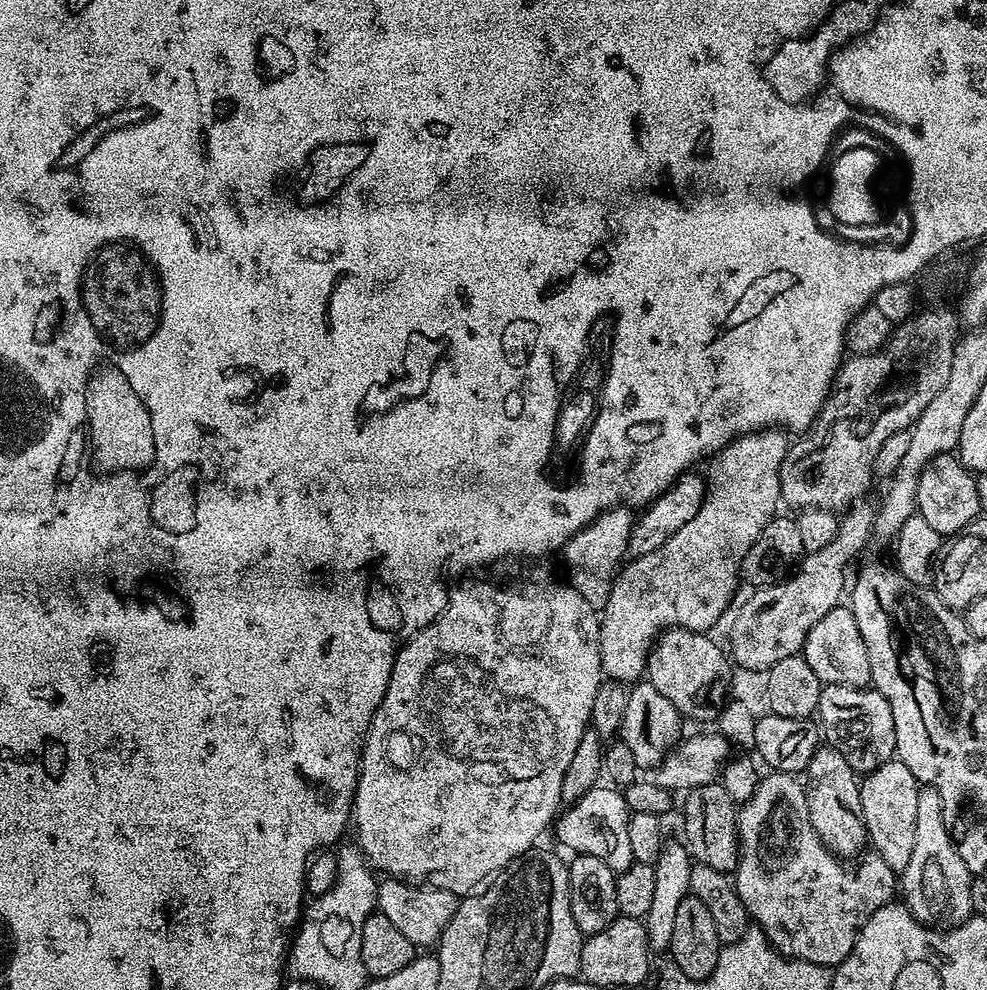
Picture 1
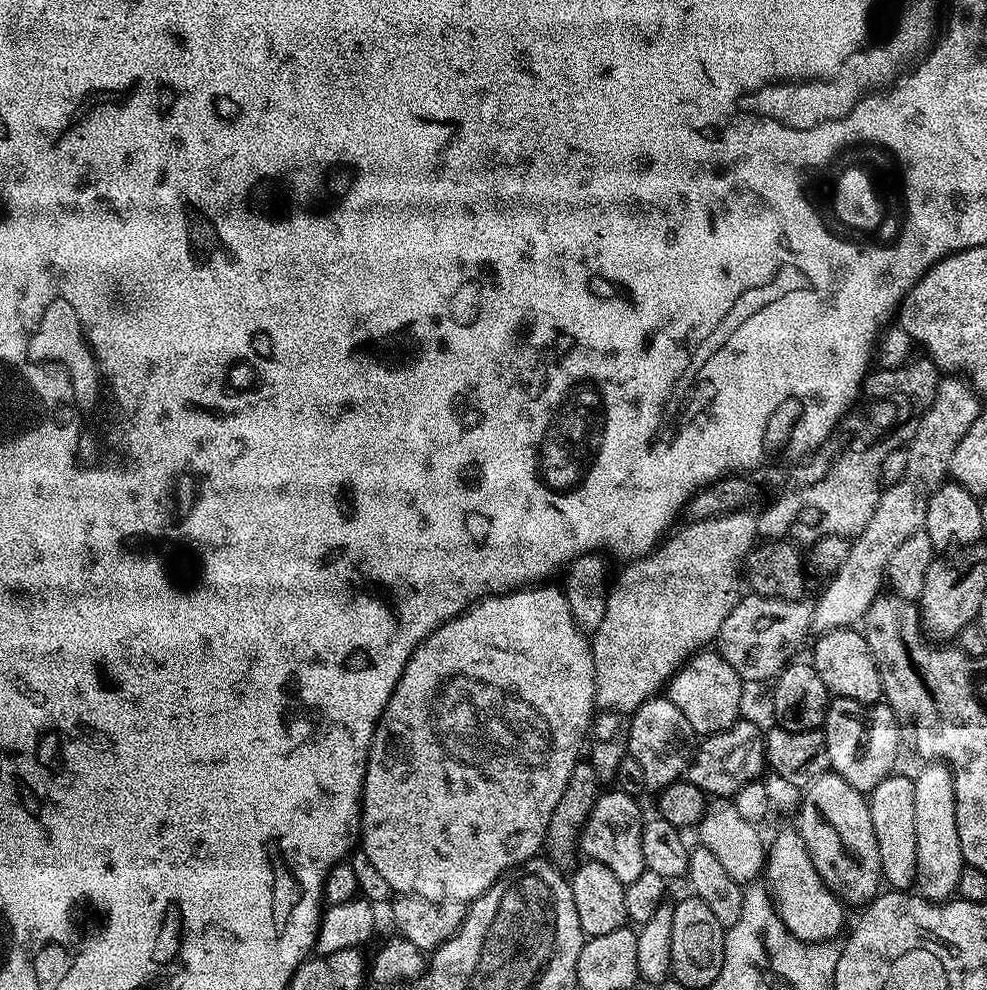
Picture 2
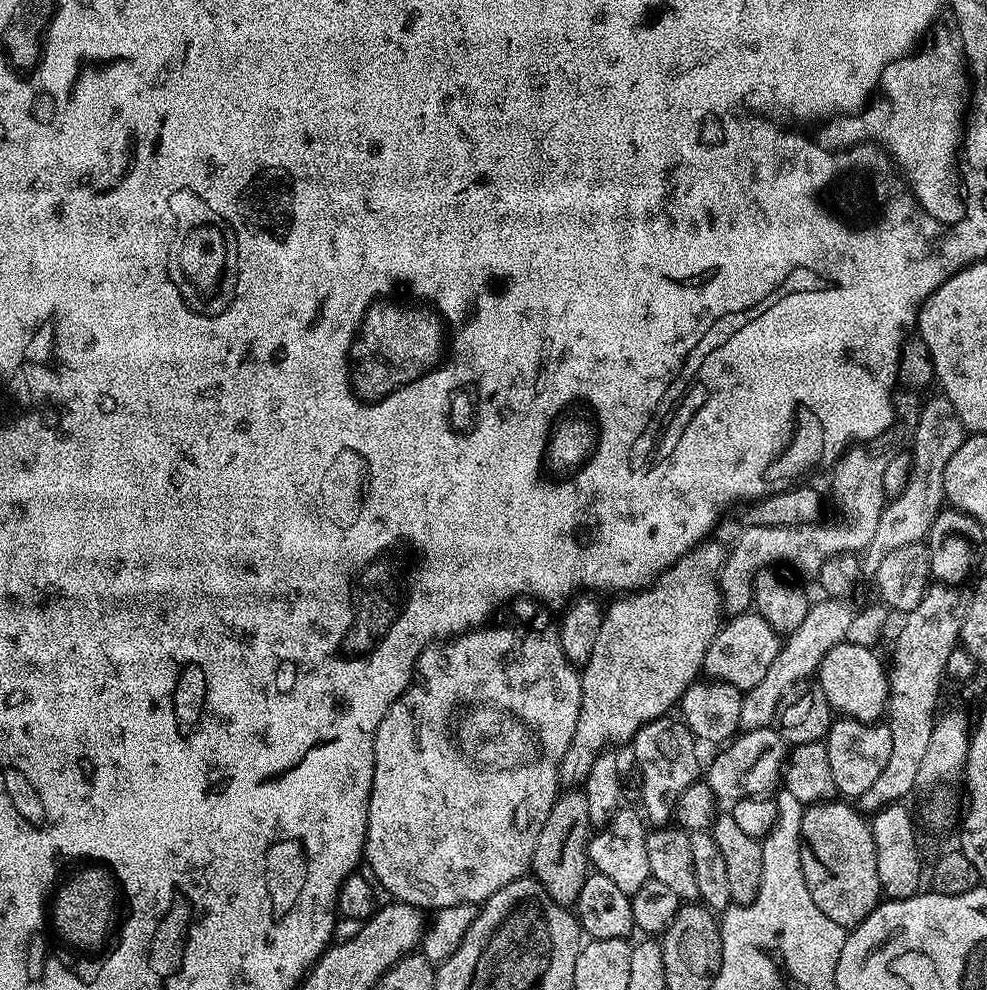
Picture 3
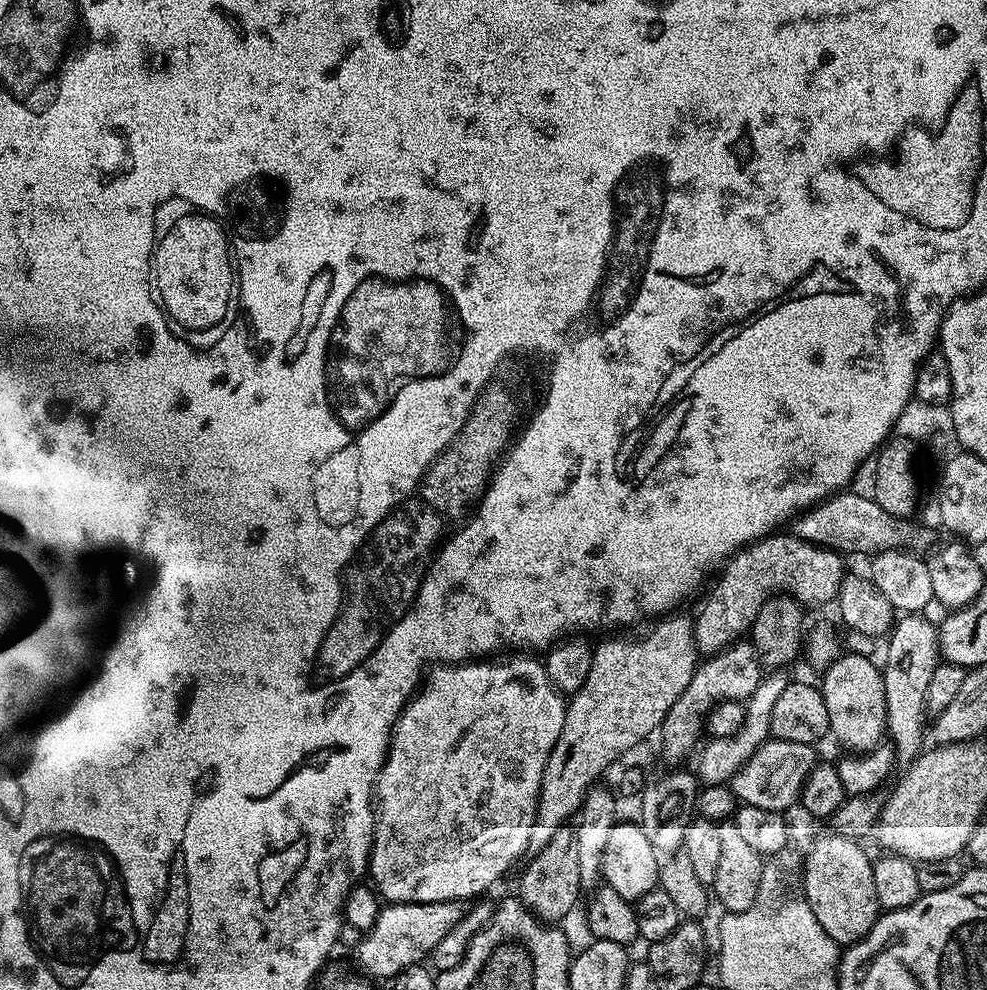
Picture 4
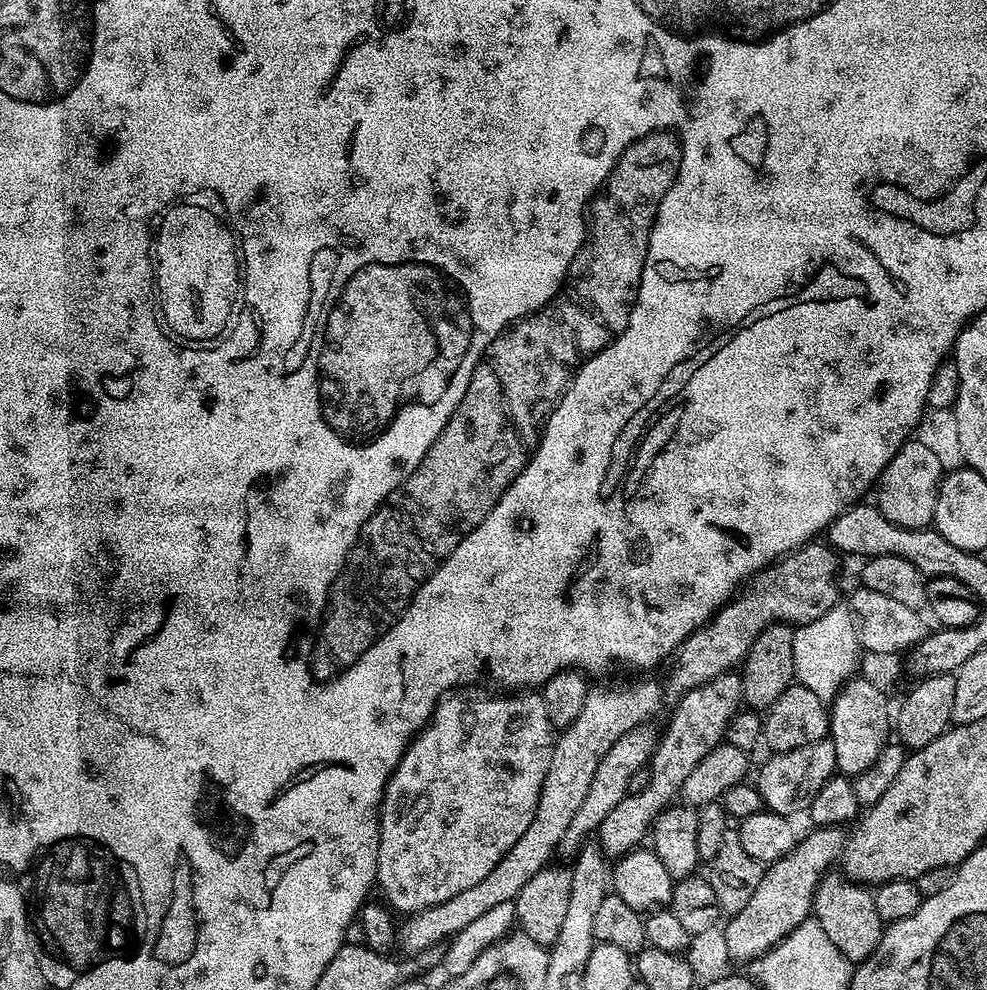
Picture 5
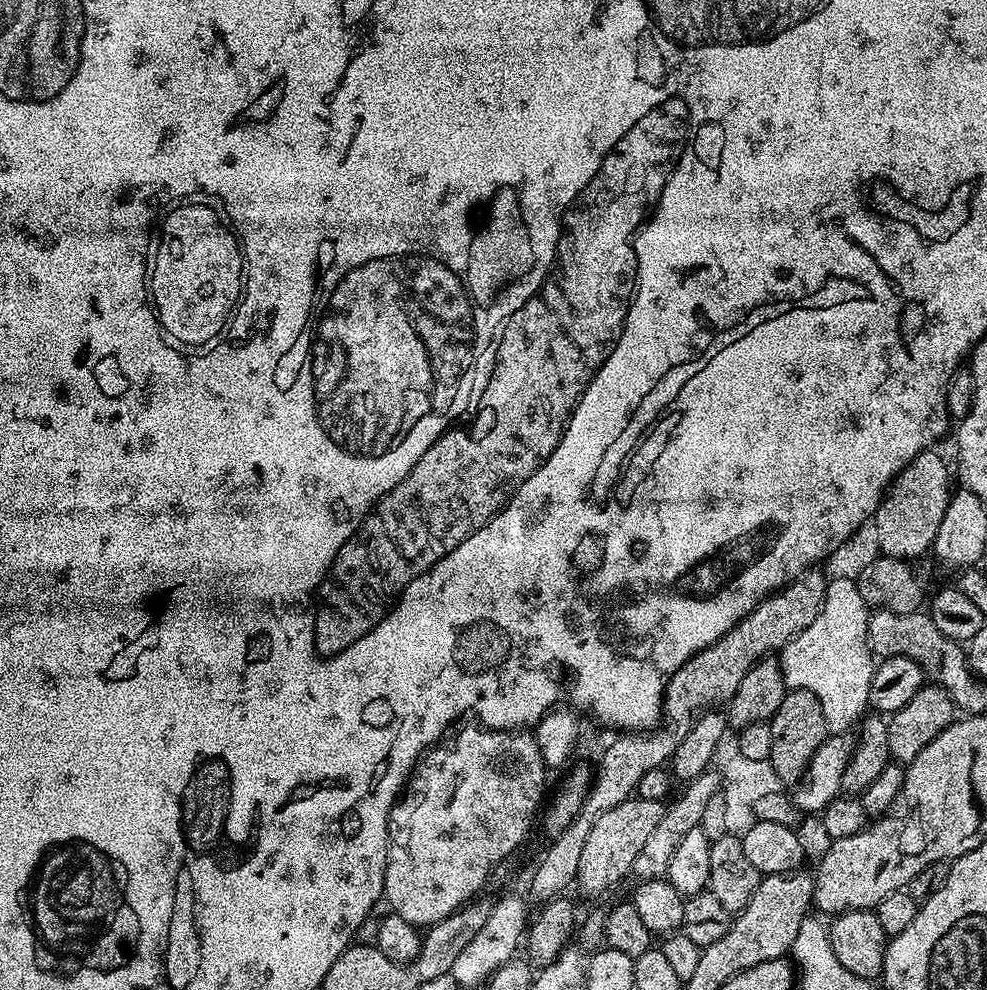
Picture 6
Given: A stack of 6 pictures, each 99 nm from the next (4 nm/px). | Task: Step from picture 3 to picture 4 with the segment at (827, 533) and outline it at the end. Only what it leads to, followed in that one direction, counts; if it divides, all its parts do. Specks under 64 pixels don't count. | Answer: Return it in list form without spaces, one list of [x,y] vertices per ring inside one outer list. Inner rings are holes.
[[[791,534],[763,536],[747,544],[731,556],[719,569],[716,585],[708,601],[700,608],[700,620],[695,625],[696,646],[701,653],[715,654],[730,644],[737,643],[740,636],[751,629],[758,618],[758,610],[771,596],[781,594],[794,597],[805,609],[812,610],[819,604],[830,605],[837,599],[846,569],[845,557],[830,548],[819,548]]]

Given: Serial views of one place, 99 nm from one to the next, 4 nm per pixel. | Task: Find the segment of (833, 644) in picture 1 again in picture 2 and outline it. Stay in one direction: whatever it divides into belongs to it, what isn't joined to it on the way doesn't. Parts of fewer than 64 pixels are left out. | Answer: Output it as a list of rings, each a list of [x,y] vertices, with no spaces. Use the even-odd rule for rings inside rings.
[[[835,628],[829,632],[819,633],[815,637],[816,645],[812,648],[810,663],[818,670],[818,678],[826,685],[833,697],[850,698],[863,704],[881,703],[884,691],[874,654],[866,642],[863,631],[851,628]]]

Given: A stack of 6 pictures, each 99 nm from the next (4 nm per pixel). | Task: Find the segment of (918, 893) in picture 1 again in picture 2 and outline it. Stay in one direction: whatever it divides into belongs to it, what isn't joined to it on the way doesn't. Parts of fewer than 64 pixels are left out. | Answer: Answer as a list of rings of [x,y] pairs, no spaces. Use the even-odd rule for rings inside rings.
[[[928,762],[914,776],[914,834],[918,838],[918,866],[915,891],[924,899],[947,902],[956,896],[958,874],[966,867],[962,842],[958,842],[958,818],[954,798],[954,778],[948,765]]]

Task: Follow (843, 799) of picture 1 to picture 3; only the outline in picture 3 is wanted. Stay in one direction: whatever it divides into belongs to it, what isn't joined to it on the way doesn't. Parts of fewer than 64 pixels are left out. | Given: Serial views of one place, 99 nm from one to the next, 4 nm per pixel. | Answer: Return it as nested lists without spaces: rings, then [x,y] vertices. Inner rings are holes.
[[[833,798],[805,807],[800,831],[800,865],[814,906],[826,918],[838,922],[838,926],[851,930],[876,909],[882,893],[872,825],[848,804],[851,803]]]

